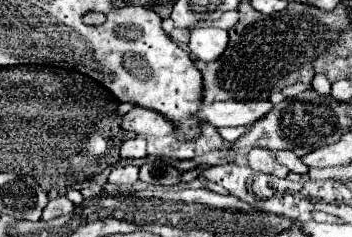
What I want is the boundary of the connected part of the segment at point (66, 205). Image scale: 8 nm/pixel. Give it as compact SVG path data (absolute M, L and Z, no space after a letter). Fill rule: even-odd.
M65 195L57 197L57 199L51 199L47 203L47 207L43 209L43 219L49 221L49 219L55 219L59 215L69 215L73 209L75 209L75 205Z

